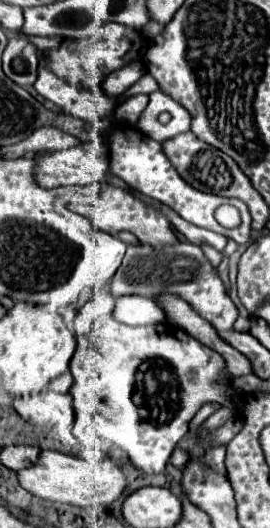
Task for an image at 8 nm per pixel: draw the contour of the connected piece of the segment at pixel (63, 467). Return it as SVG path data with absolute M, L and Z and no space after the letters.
M42 451L32 467L18 471L18 483L22 483L22 489L38 499L68 503L76 507L98 507L110 505L120 497L126 487L126 477L110 457L102 457L98 463L86 463L80 457L64 455L58 451Z

